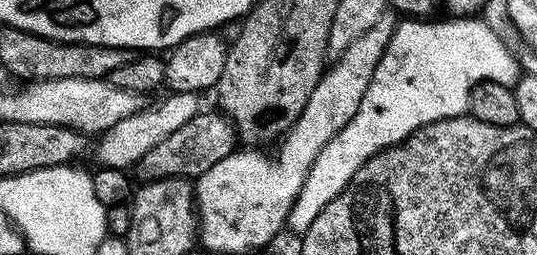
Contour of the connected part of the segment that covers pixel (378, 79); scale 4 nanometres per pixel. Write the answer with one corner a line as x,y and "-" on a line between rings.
456,16
439,20
434,24
431,18
403,18
396,23
393,38
373,70
373,82
357,106
357,114
334,136
330,143
317,154
317,162
301,186
301,194
293,202
287,216
286,227
296,234
302,234
313,226
313,218
365,166
371,156
384,148
392,148
402,140
408,140
415,132
429,122
464,115
469,109
471,92
485,79
485,62
499,64
511,58
504,37
499,36
482,18

